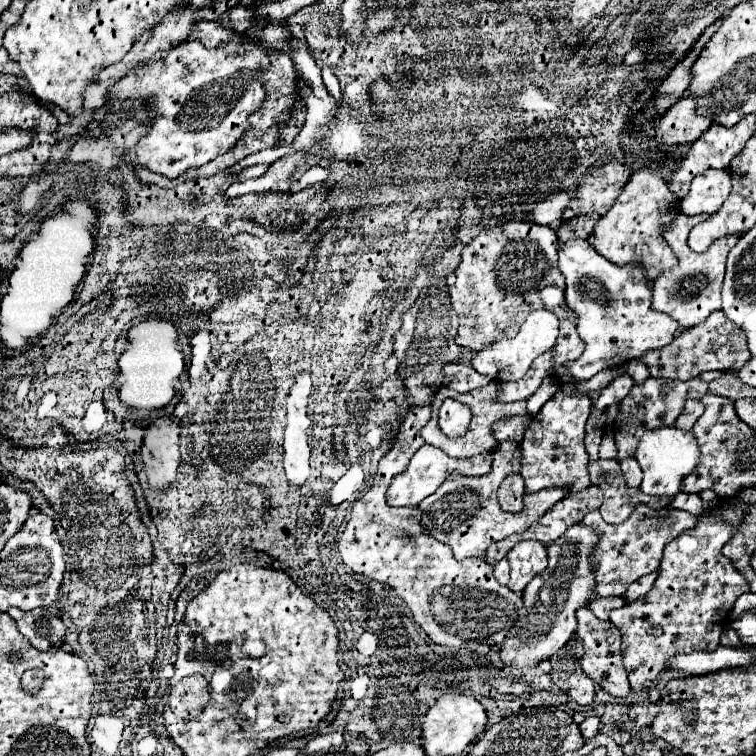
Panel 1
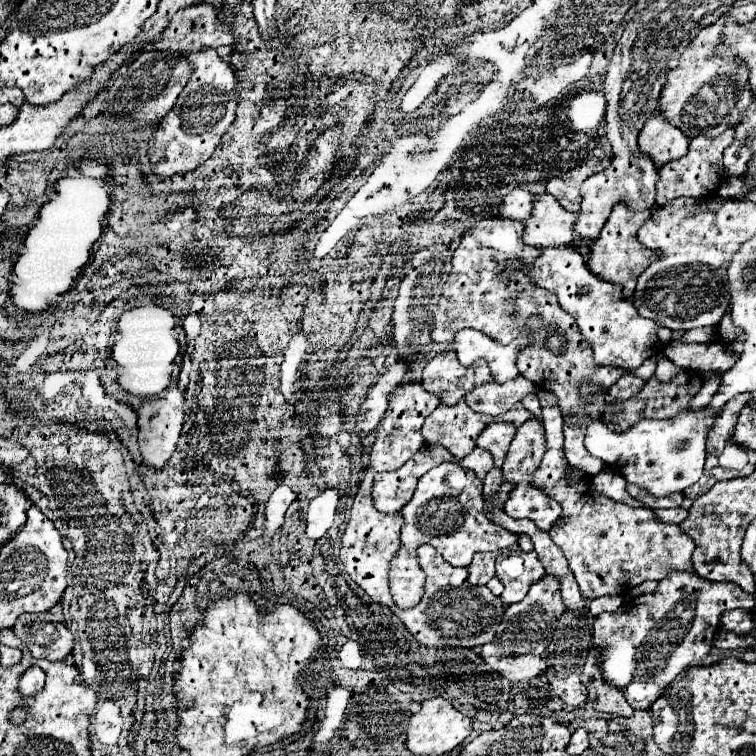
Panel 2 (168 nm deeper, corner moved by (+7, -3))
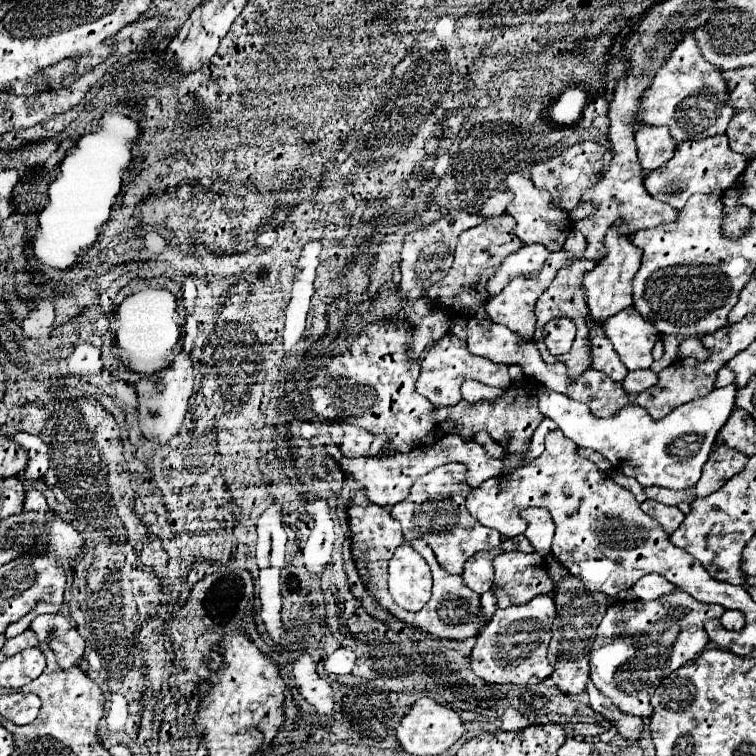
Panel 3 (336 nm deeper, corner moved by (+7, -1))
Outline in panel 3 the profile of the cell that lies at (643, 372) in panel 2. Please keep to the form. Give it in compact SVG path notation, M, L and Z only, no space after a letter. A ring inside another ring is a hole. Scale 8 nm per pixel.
M663 335L661 337L664 346L664 357L662 361L654 361L650 369L660 373L662 369L674 364L678 359L678 341L674 335Z

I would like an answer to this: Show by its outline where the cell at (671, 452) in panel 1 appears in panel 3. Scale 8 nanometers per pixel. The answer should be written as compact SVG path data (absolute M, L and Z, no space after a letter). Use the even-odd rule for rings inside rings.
M536 383L536 387L542 415L556 421L560 431L578 447L598 451L612 463L614 469L628 477L634 477L642 487L658 485L668 489L688 489L698 483L702 465L708 461L718 431L732 413L736 397L736 385L732 383L722 389L710 391L706 397L676 407L660 421L654 421L646 409L634 403L622 407L608 419L600 419L592 415L586 403L556 393L542 383Z

